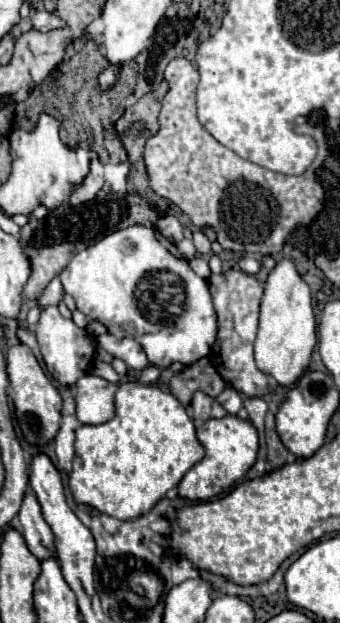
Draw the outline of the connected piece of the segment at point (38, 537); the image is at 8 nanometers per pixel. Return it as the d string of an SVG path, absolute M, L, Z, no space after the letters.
M32 493L24 495L22 507L18 511L18 521L22 525L22 535L26 539L28 549L38 557L56 557L56 547L54 547L54 537L52 529L48 529L48 523L44 521L40 503Z

